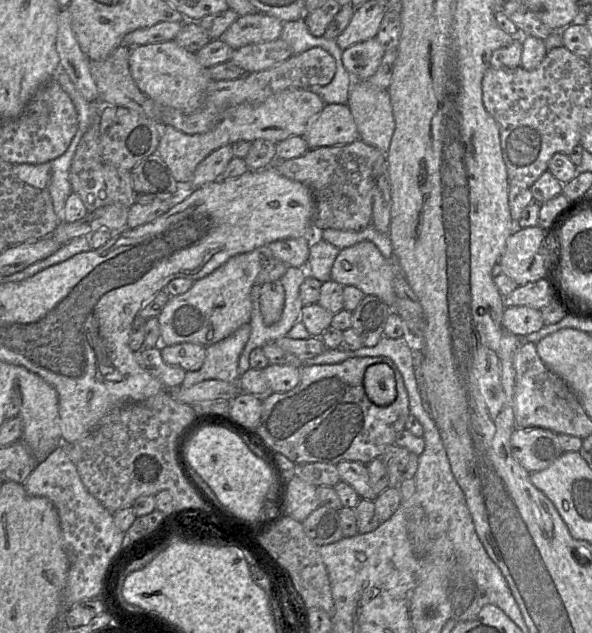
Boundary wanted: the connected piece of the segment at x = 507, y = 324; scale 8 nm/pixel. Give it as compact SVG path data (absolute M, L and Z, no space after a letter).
M511 306L505 308L502 324L512 334L525 337L541 329L544 326L544 321L540 309Z

